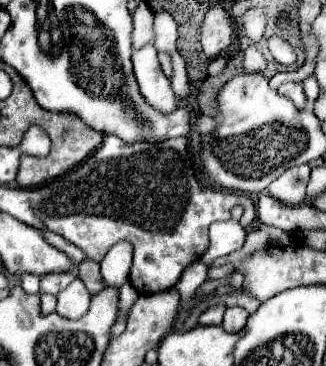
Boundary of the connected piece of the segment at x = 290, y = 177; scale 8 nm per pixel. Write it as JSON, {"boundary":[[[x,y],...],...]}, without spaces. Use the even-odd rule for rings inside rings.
{"boundary":[[[310,165],[292,167],[268,185],[268,193],[270,197],[278,199],[284,205],[300,205],[306,199],[308,177],[310,177]]]}

